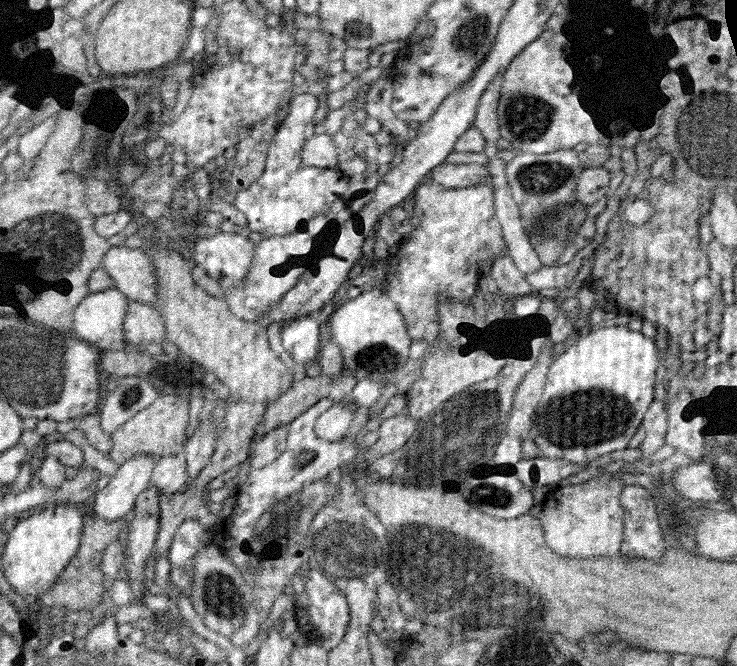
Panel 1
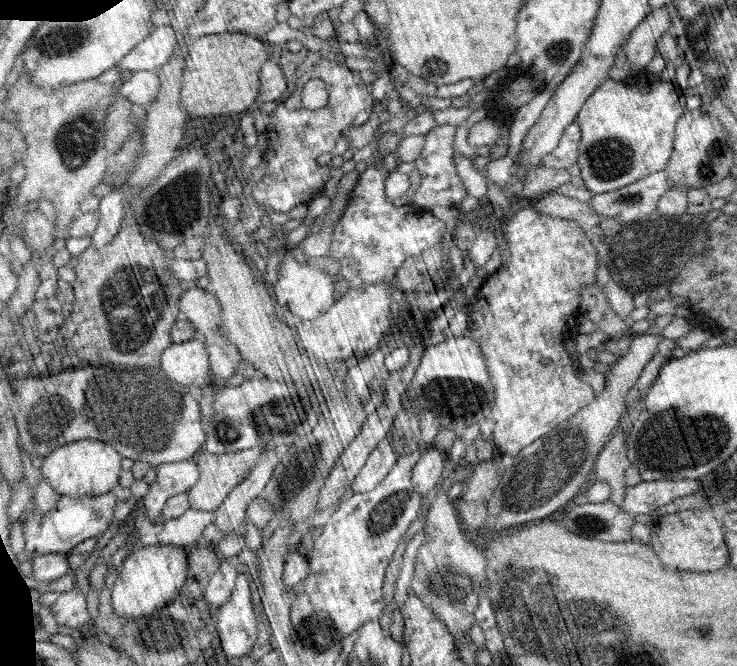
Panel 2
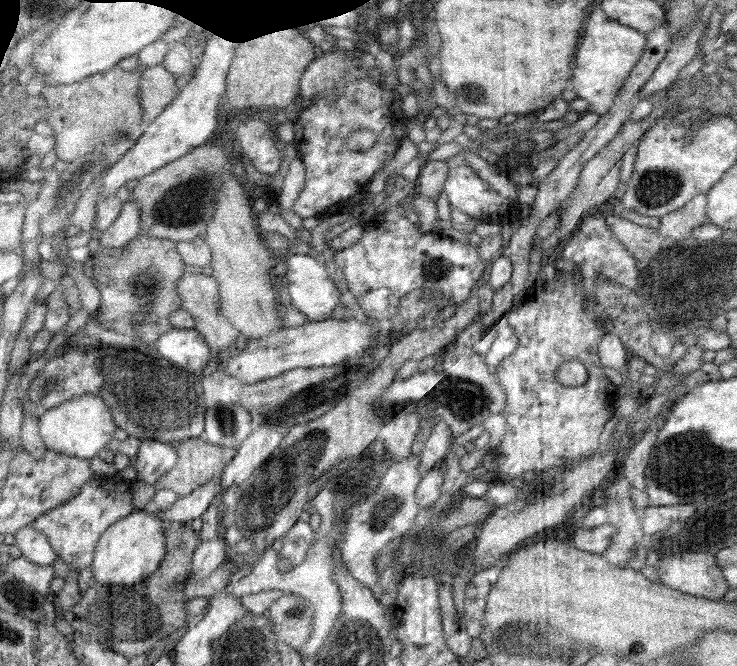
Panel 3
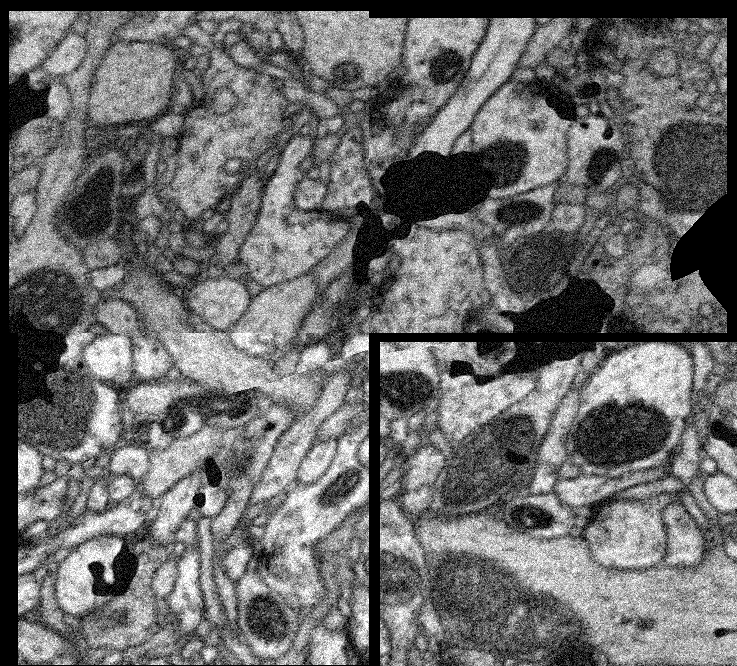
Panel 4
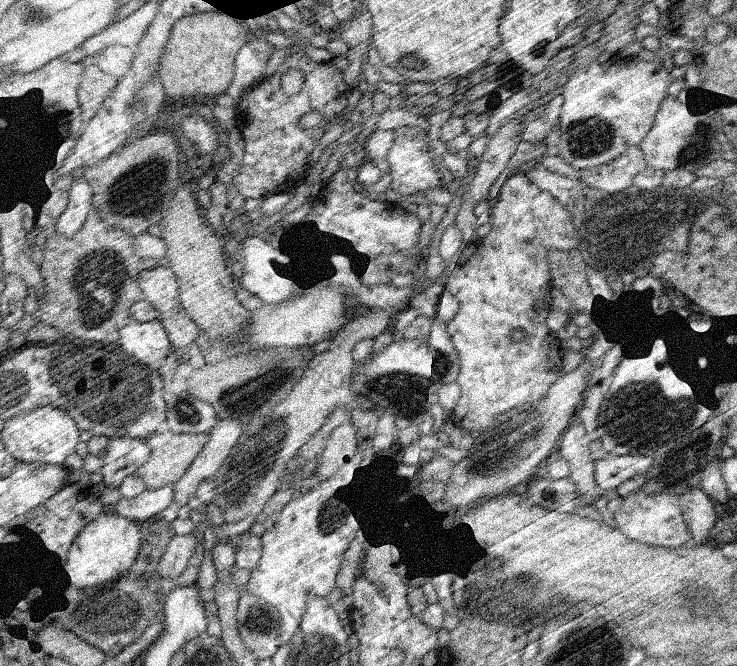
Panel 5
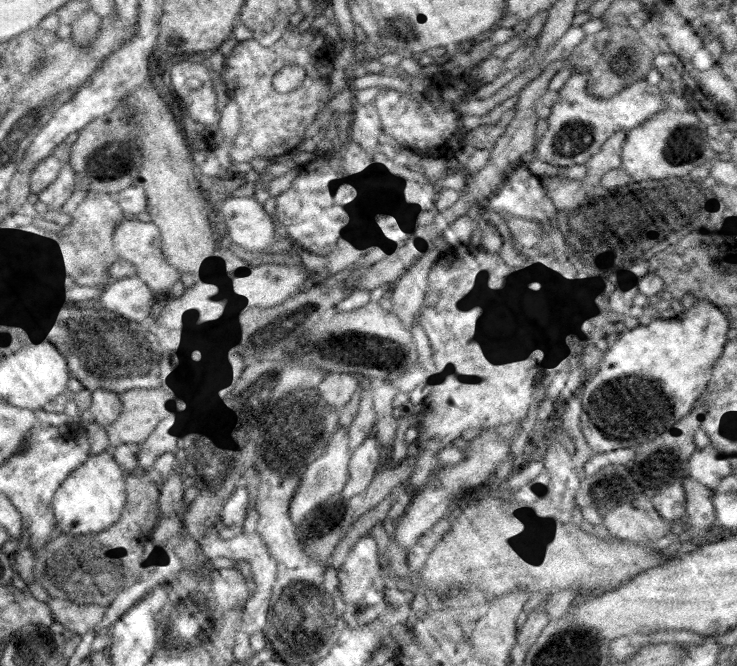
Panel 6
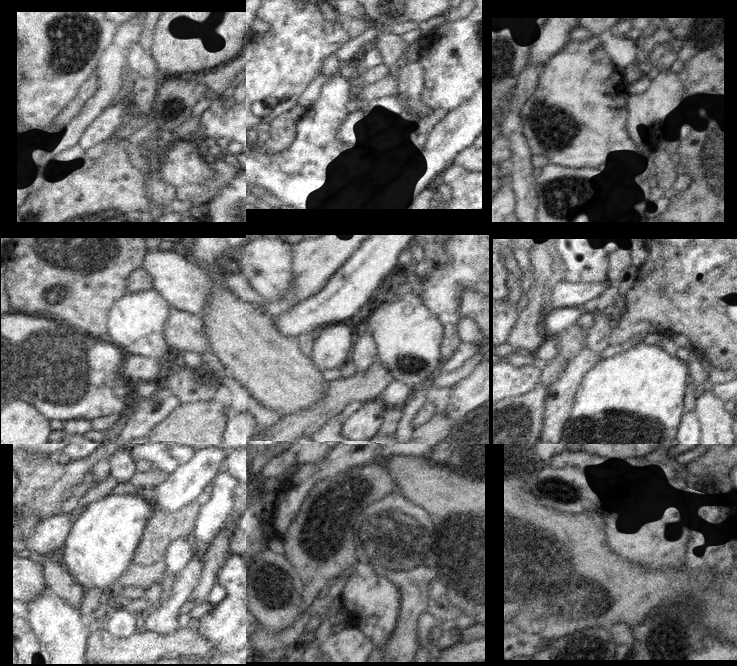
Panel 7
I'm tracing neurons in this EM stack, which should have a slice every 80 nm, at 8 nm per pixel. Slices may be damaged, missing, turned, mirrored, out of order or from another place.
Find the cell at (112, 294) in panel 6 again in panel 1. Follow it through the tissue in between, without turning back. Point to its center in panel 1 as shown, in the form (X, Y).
(99, 319)

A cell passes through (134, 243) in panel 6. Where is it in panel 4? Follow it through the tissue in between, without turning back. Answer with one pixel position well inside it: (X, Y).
(150, 360)

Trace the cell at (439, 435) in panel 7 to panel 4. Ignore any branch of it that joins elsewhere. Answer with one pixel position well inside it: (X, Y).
(426, 463)

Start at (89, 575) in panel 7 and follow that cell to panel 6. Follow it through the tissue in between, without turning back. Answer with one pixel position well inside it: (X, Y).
(90, 499)

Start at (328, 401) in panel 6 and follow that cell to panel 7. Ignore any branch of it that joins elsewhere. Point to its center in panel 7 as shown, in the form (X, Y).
(315, 448)

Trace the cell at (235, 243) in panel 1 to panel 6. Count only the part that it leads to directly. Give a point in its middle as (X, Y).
(247, 223)

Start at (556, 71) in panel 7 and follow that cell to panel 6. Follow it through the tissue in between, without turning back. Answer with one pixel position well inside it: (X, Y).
(579, 124)

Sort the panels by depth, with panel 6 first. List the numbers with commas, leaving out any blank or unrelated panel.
6, 3, 5, 2, 4, 1, 7

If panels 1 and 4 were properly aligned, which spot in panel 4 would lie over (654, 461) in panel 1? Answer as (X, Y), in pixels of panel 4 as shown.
(693, 476)

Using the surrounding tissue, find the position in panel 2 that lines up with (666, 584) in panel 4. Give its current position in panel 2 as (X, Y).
(726, 592)

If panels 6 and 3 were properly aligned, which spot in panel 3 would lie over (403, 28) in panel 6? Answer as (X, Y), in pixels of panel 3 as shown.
(471, 95)

